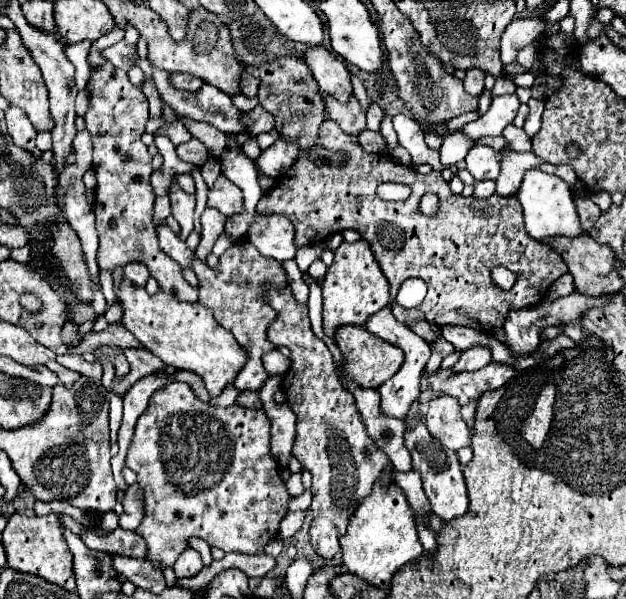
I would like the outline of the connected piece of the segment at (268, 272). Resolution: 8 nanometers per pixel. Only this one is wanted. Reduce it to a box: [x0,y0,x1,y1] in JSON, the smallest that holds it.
[193,241,287,391]

